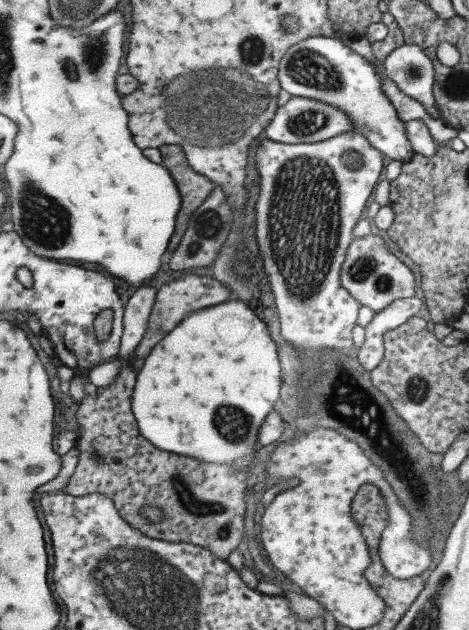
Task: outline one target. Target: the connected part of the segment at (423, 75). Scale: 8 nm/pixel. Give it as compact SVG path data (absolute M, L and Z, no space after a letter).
M406 43L393 51L383 62L388 77L407 95L420 101L433 119L442 119L434 95L436 69L433 60L422 47Z

